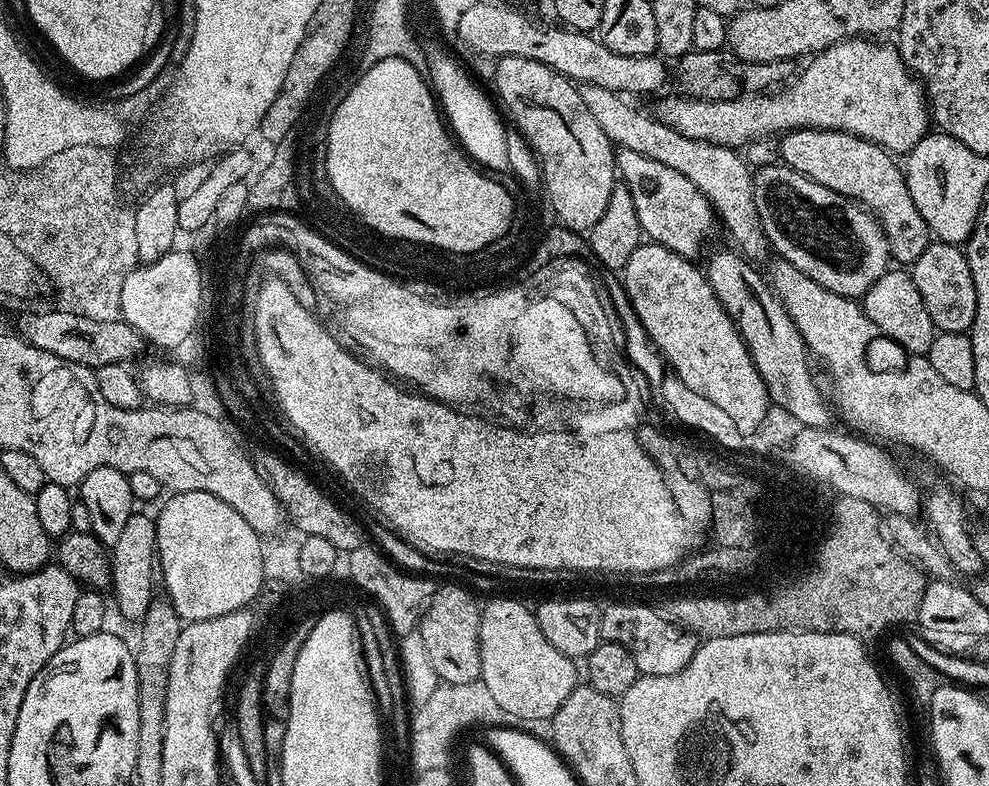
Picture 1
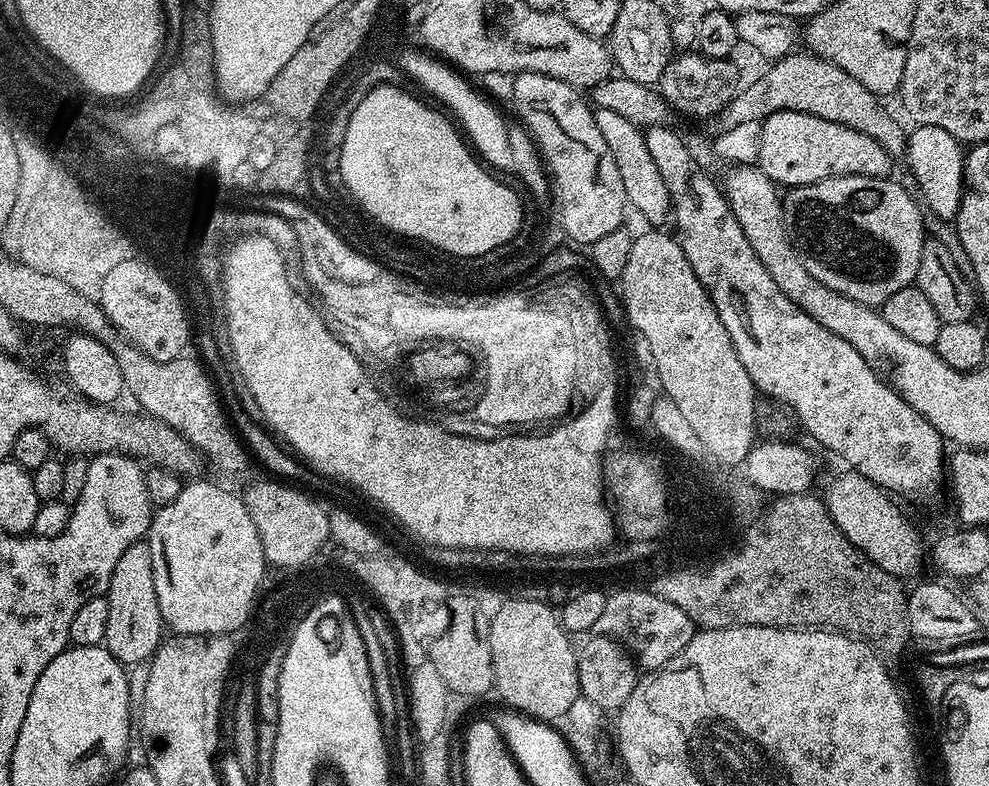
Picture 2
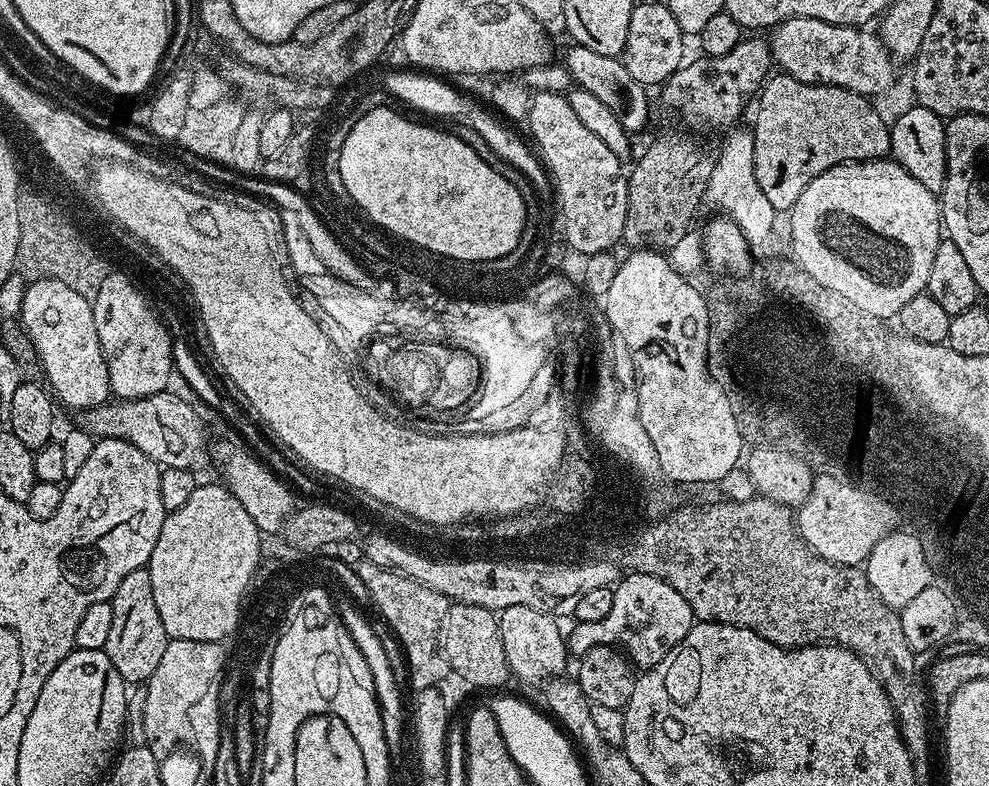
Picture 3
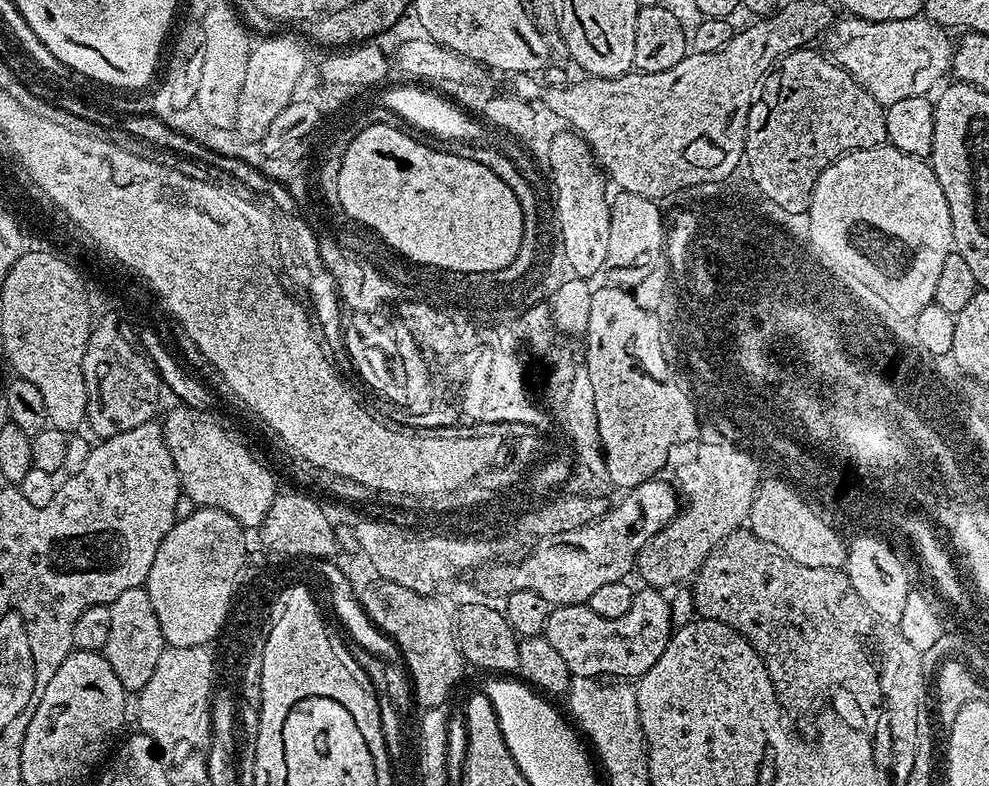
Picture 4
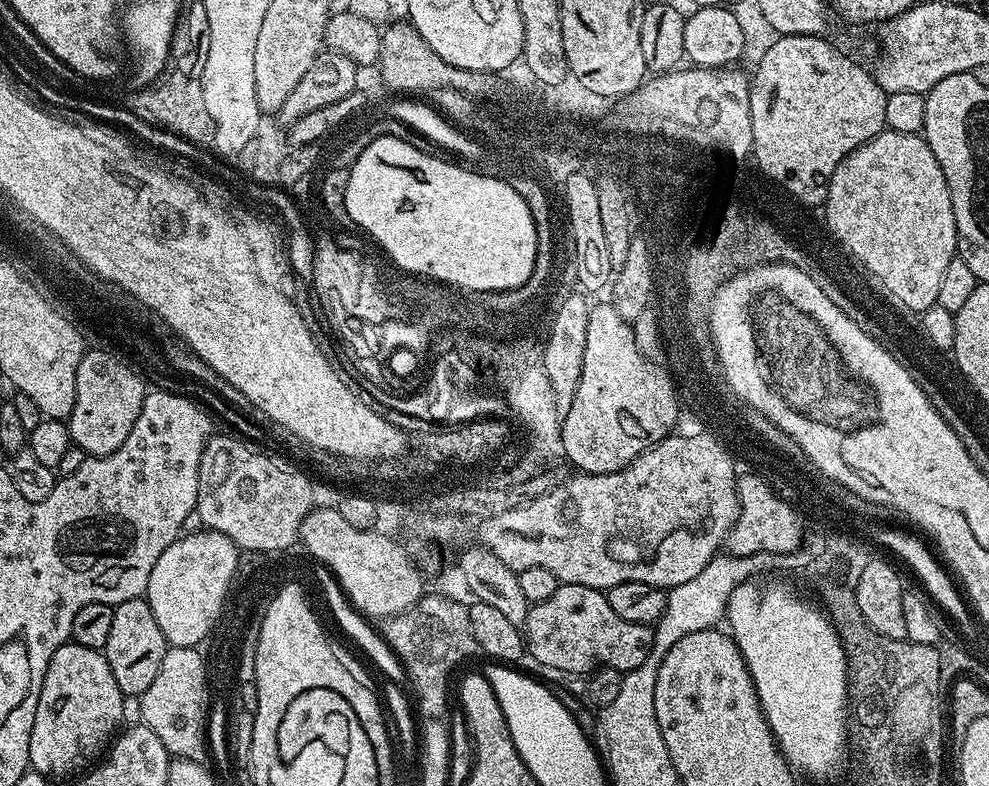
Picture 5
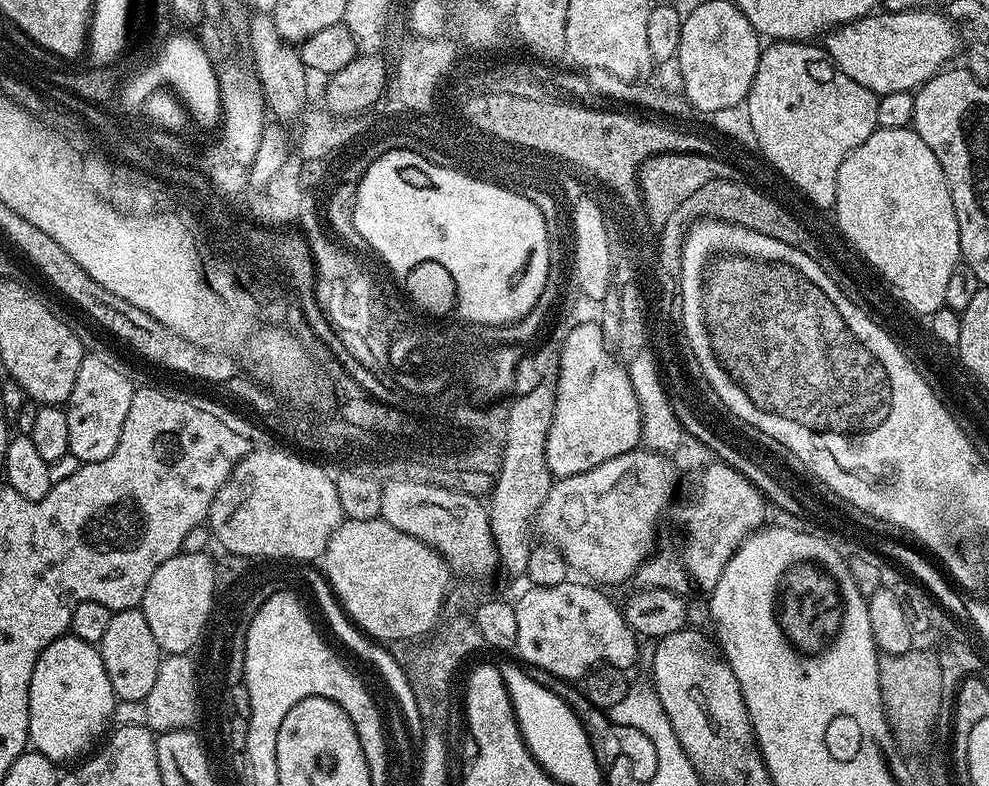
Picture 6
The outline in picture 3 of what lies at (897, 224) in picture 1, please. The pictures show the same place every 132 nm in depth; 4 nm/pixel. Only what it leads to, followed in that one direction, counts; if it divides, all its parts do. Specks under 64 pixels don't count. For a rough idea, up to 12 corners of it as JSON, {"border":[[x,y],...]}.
{"border":[[787,74],[755,104],[754,174],[777,213],[818,174],[882,160],[873,101]]}

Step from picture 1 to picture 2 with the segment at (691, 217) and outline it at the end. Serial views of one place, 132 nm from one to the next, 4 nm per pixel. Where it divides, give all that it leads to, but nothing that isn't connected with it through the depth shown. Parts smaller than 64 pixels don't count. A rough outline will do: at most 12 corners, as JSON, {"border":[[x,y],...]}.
{"border":[[595,113],[629,205],[652,223],[670,216],[666,182],[642,128]]}

